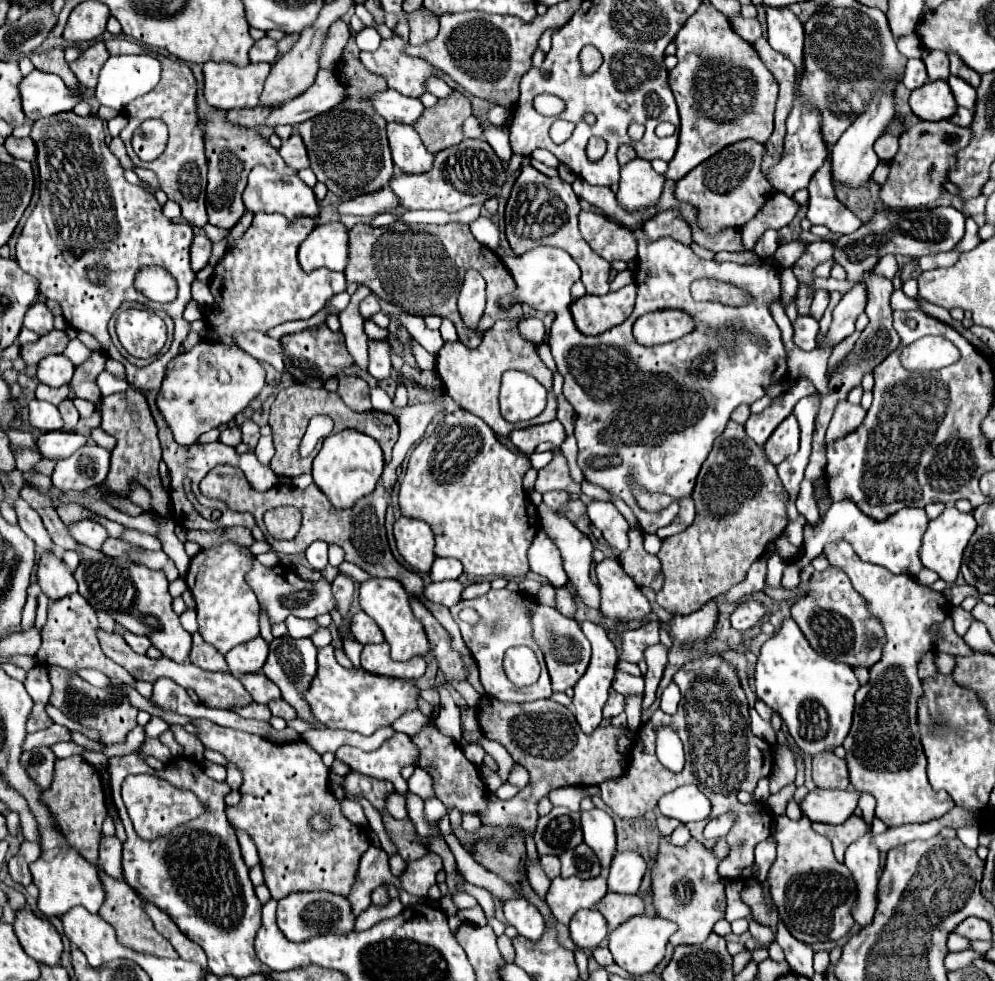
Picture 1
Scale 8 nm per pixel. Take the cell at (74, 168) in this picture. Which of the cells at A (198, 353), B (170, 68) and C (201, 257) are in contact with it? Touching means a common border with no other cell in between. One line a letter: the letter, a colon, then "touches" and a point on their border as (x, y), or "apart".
A: touches (165, 371)
B: touches (187, 223)
C: touches (189, 256)

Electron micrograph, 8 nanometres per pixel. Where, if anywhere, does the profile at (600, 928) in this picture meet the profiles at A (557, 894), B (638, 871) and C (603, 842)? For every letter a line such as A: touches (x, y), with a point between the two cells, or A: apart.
A: touches (577, 911)
B: apart
C: apart

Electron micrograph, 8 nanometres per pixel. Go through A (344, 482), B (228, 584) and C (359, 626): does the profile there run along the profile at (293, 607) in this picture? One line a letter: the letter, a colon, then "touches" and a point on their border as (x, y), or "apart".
A: apart
B: touches (249, 585)
C: apart

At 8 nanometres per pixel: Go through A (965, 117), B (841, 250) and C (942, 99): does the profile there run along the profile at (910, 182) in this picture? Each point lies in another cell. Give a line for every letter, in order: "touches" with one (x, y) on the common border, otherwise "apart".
A: touches (958, 124)
B: touches (906, 209)
C: touches (934, 121)

